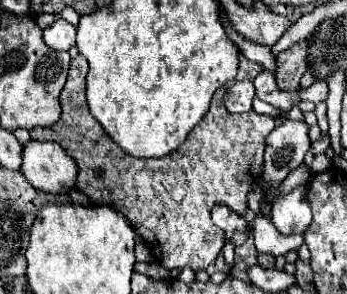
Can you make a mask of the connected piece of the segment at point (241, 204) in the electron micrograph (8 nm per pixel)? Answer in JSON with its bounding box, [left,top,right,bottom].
[30,55,276,271]

